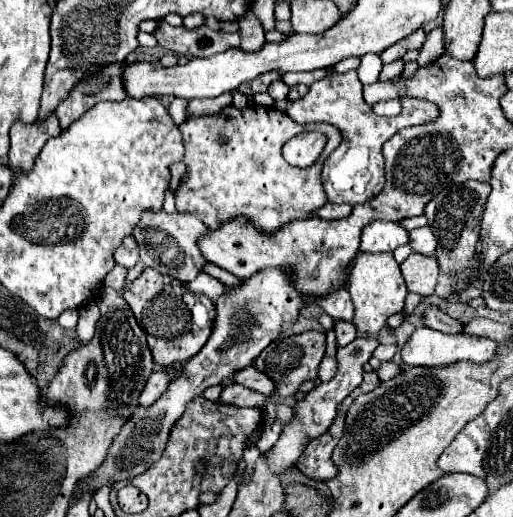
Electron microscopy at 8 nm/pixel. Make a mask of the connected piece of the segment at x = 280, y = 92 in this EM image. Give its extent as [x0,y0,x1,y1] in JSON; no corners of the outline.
[268,81,290,99]

